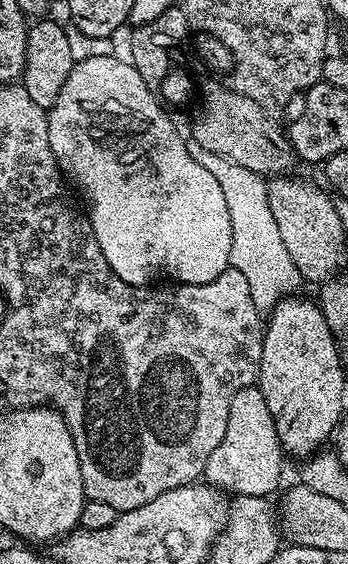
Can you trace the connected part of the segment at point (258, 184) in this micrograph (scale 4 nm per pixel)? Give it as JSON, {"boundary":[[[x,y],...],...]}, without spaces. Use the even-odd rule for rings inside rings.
{"boundary":[[[187,140],[187,149],[213,178],[217,178],[221,190],[225,194],[225,206],[229,206],[229,218],[231,219],[231,263],[230,267],[241,270],[245,282],[249,282],[249,294],[253,294],[253,306],[260,314],[269,314],[279,304],[280,300],[296,295],[299,287],[305,284],[303,276],[297,270],[281,233],[277,230],[277,221],[273,219],[273,209],[269,207],[269,194],[267,193],[268,181],[259,176],[253,170],[245,170],[245,166],[237,166],[237,162],[229,162],[229,158],[221,158],[221,154],[213,154],[201,146],[201,142]]]}

